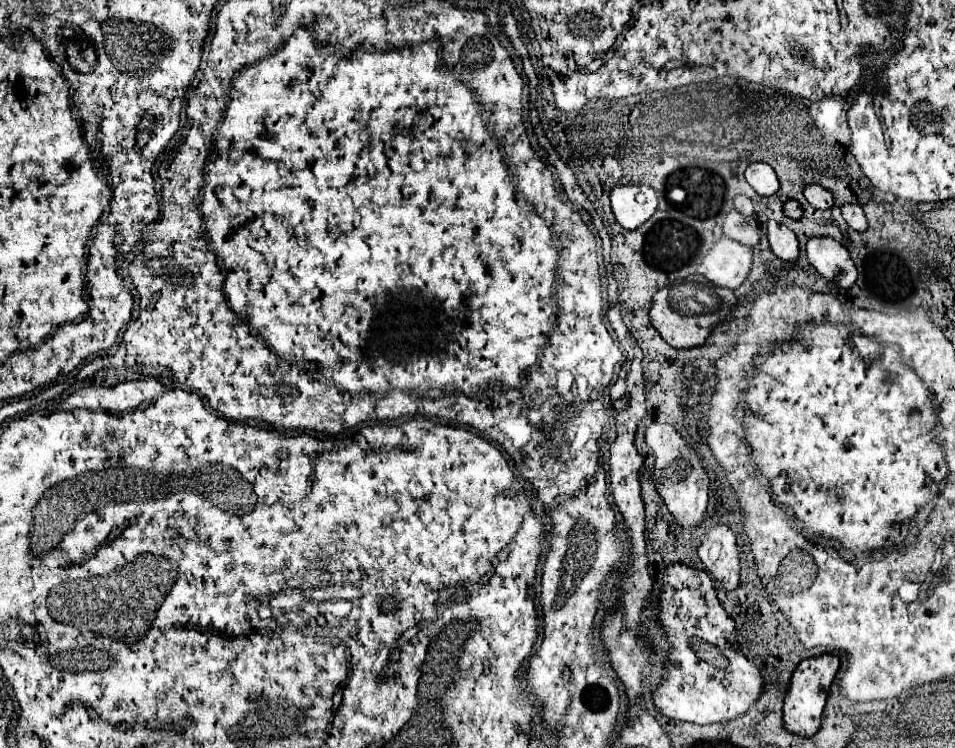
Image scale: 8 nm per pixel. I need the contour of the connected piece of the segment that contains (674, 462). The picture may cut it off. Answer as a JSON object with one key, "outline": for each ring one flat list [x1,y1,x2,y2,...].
{"outline":[[651,424,645,430,645,444,651,448,655,456,655,470,653,470,653,482,657,488,657,494,665,502,667,510,675,518,675,522,683,528,697,528,703,524,707,514,707,490,709,490,709,476,703,470,697,452,687,446,687,442,679,436,679,432,669,424]]}

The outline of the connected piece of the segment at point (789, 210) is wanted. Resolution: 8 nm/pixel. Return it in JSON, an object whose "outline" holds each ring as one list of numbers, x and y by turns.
{"outline":[[787,200,783,204,783,214,787,214,787,218,793,218,793,220,799,220,801,214,803,214,803,208,797,200]]}

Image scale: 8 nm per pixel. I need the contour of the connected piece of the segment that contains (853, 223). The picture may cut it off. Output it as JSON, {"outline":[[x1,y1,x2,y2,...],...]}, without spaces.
{"outline":[[843,204,841,206,841,214,843,214,845,222,853,230,857,230,857,232,867,230,867,218,865,218,865,214,863,214,863,210,861,210,859,204]]}

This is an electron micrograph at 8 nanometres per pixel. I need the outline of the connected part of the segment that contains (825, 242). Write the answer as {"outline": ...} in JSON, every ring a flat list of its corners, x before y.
{"outline":[[827,236,809,238,805,244,809,262,817,268,821,276,837,282,841,288,849,288,857,280,857,268,841,242]]}

